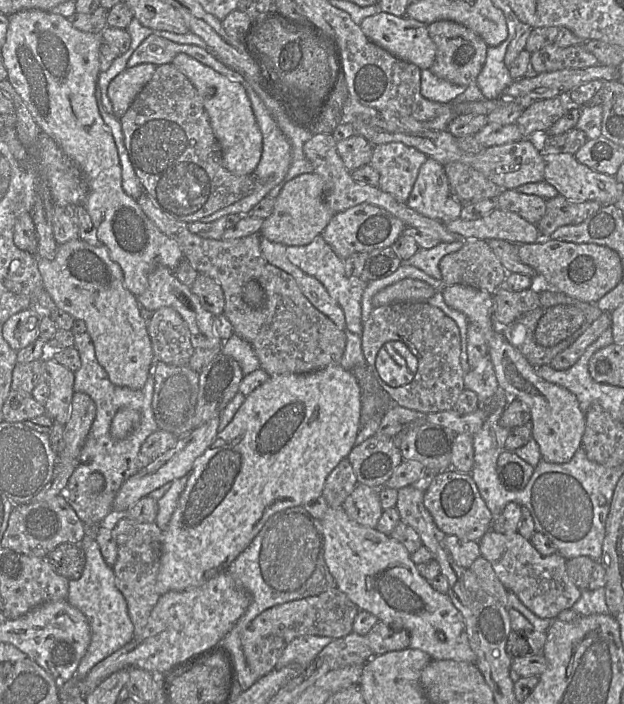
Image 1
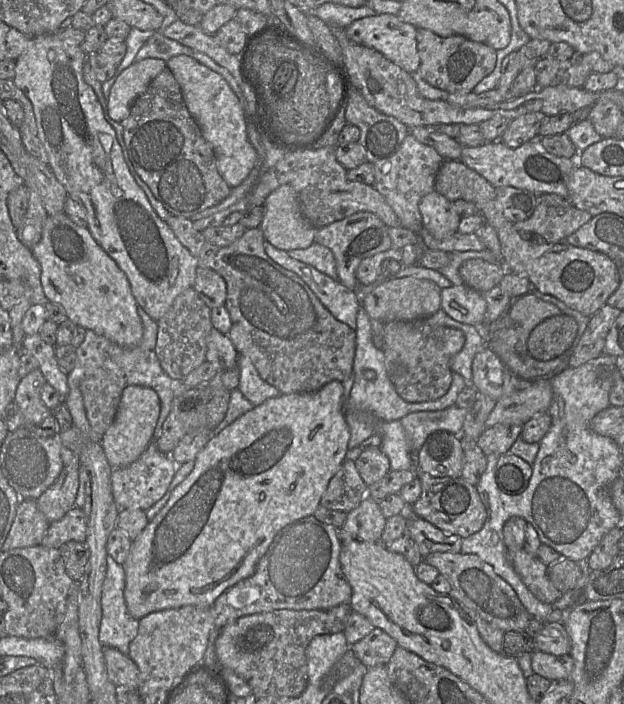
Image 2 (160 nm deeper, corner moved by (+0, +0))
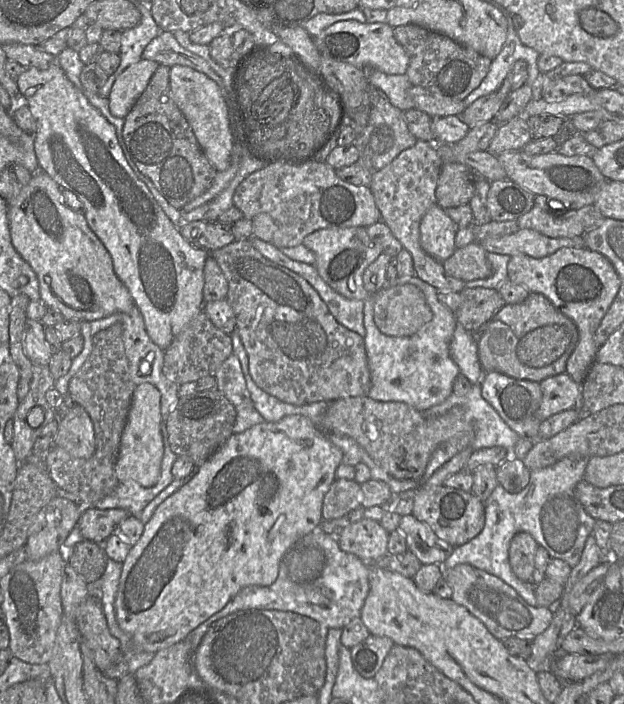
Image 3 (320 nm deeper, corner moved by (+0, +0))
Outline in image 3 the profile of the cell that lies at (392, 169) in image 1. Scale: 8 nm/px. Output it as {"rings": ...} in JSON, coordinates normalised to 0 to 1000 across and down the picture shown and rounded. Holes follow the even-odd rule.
{"rings":[[[670,199],[620,236],[601,241],[590,264],[609,300],[611,313],[659,361],[665,391],[704,415],[737,416],[747,409],[745,401],[718,391],[708,372],[684,361],[673,347],[673,315],[684,298],[700,290],[697,273],[708,233],[699,205]]]}

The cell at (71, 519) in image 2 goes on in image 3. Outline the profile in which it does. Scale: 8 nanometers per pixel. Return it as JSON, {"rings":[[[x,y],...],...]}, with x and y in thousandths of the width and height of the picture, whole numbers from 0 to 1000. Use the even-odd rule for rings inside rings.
{"rings":[[[144,720],[133,723],[123,749],[136,767],[163,773],[189,754],[191,744],[210,730],[194,722],[160,723]]]}

